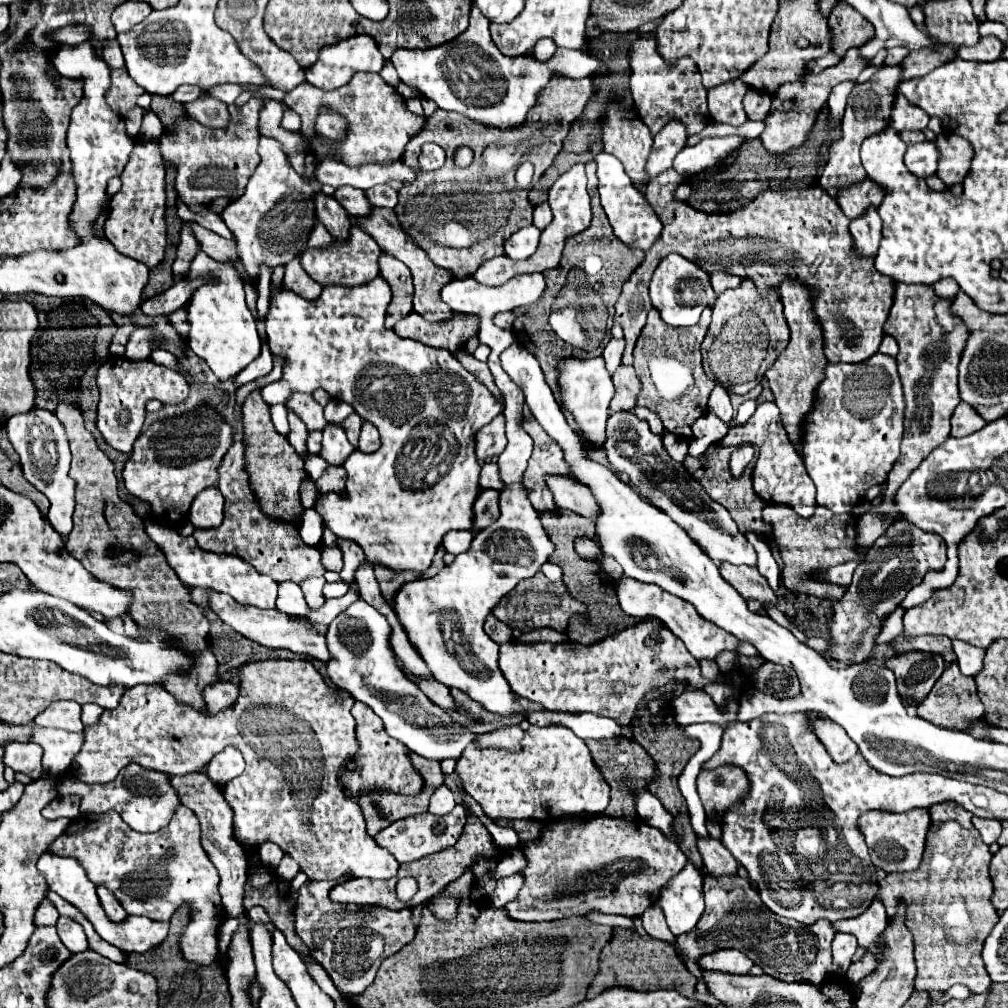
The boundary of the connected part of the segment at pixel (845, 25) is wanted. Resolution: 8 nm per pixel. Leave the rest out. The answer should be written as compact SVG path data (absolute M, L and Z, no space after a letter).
M839 1L833 7L829 25L833 31L833 51L841 57L845 55L847 49L859 47L873 37L873 25L843 1Z

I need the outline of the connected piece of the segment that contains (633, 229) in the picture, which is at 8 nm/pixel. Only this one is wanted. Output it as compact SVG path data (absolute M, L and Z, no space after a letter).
M601 151L601 153L595 155L595 163L597 163L601 205L605 209L615 236L625 245L629 245L629 247L637 248L644 252L648 251L663 229L657 213L651 209L651 205L647 203L645 195L633 185L633 181L625 173L623 165L617 161L617 157L613 157L611 153Z

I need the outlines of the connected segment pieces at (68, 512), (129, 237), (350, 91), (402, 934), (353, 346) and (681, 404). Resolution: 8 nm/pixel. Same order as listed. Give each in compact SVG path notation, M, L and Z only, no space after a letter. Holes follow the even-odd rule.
M33 407L27 413L17 413L7 419L5 423L7 435L15 451L21 455L21 467L27 481L31 481L45 497L51 501L47 521L51 527L61 535L67 537L67 533L73 527L71 515L73 515L73 481L67 477L69 463L71 463L71 451L67 441L67 431L59 417L47 409Z
M137 141L131 161L121 175L123 187L113 195L111 201L111 217L105 223L105 235L113 241L121 253L143 261L149 269L157 267L165 253L165 163L157 147L149 141Z
M355 73L347 85L335 91L323 91L305 81L288 92L283 103L301 117L301 137L307 145L317 145L315 157L323 161L327 155L335 153L335 159L347 167L393 165L401 159L405 145L417 137L427 123L423 115L415 115L407 109L405 99L395 87L387 85L379 73ZM323 109L333 109L337 115L347 119L347 131L341 141L327 141L315 131L315 121Z
M307 881L299 889L299 907L295 911L295 931L309 947L311 957L325 967L331 975L339 997L353 1007L353 1001L347 995L361 995L375 979L375 965L371 965L369 949L371 935L379 935L385 941L385 949L381 953L381 961L395 955L403 945L407 945L415 937L415 925L411 923L411 911L389 911L379 907L357 907L357 905L333 905L329 901L329 891L333 885L343 881ZM363 911L363 913L359 913Z
M375 277L373 281L369 281L367 285L361 287L323 287L321 295L315 301L303 299L301 295L289 291L283 287L283 283L279 287L271 287L271 297L269 297L269 313L265 317L265 329L271 335L271 355L273 359L281 359L283 361L283 377L279 381L264 386L261 389L261 396L268 405L278 403L286 403L288 397L299 391L299 393L311 393L317 387L325 389L333 399L345 401L349 405L353 405L355 413L359 413L365 421L371 421L379 433L381 433L381 447L375 453L361 453L361 451L353 451L351 457L343 463L345 471L347 471L347 493L349 499L341 499L335 497L332 499L332 493L323 494L315 505L315 511L323 517L323 523L327 529L331 529L335 535L345 537L355 541L357 545L363 547L365 555L369 561L373 561L373 565L381 563L381 565L389 565L391 569L415 569L415 571L425 571L431 565L431 559L437 551L437 545L441 543L443 535L451 529L473 529L475 523L475 513L473 513L473 503L481 491L479 487L479 461L475 457L475 433L479 427L487 425L489 421L493 421L499 413L501 413L501 403L489 393L489 389L485 385L481 385L469 371L463 369L463 365L447 351L447 349L437 349L437 347L429 347L423 345L419 341L411 341L411 339L401 339L395 335L395 331L387 329L383 319L385 319L385 309L391 301L391 289L389 285L383 281L383 277Z
M705 307L699 323L691 327L671 327L661 319L659 311L653 308L633 351L633 367L643 383L637 405L657 411L665 429L679 437L693 437L691 427L707 413L707 401L715 387L715 381L703 373L699 353L709 323L711 307Z

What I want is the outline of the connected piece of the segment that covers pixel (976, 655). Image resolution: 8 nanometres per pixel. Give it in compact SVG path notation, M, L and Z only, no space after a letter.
M953 641L953 651L957 655L961 673L975 677L977 671L979 671L979 667L983 667L985 651L977 649L977 647L969 645L969 643L963 643L963 641Z

